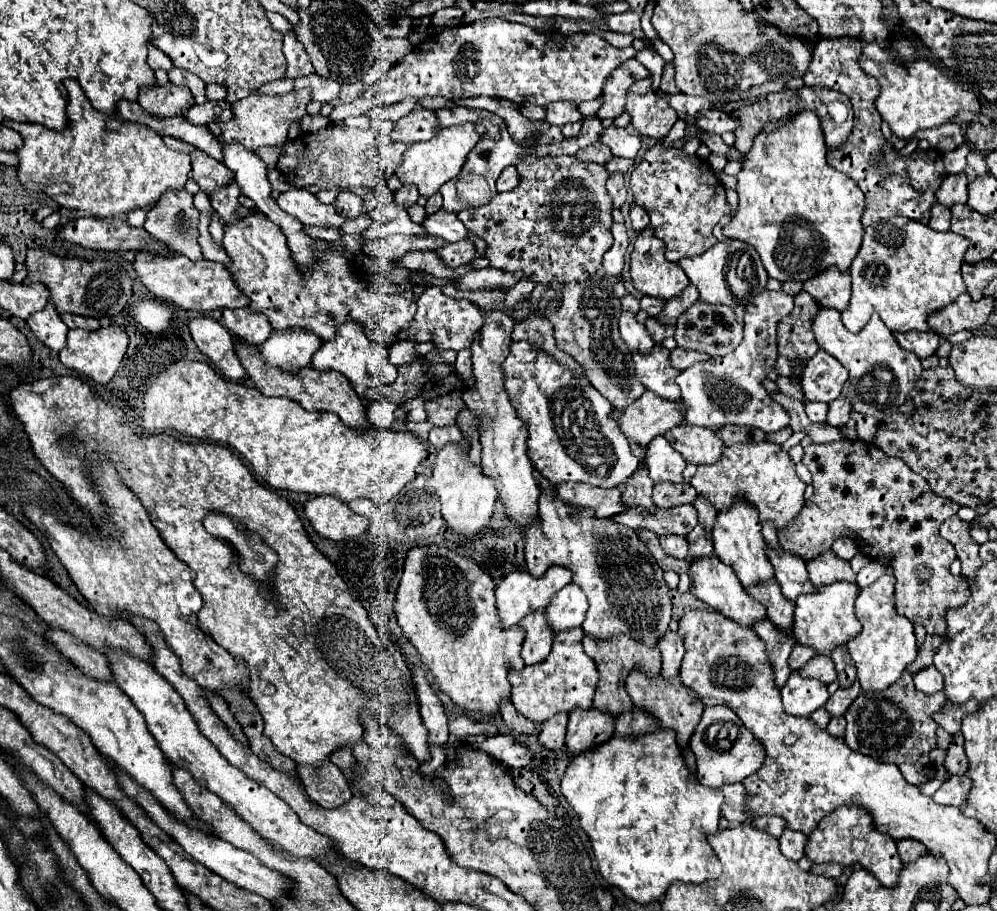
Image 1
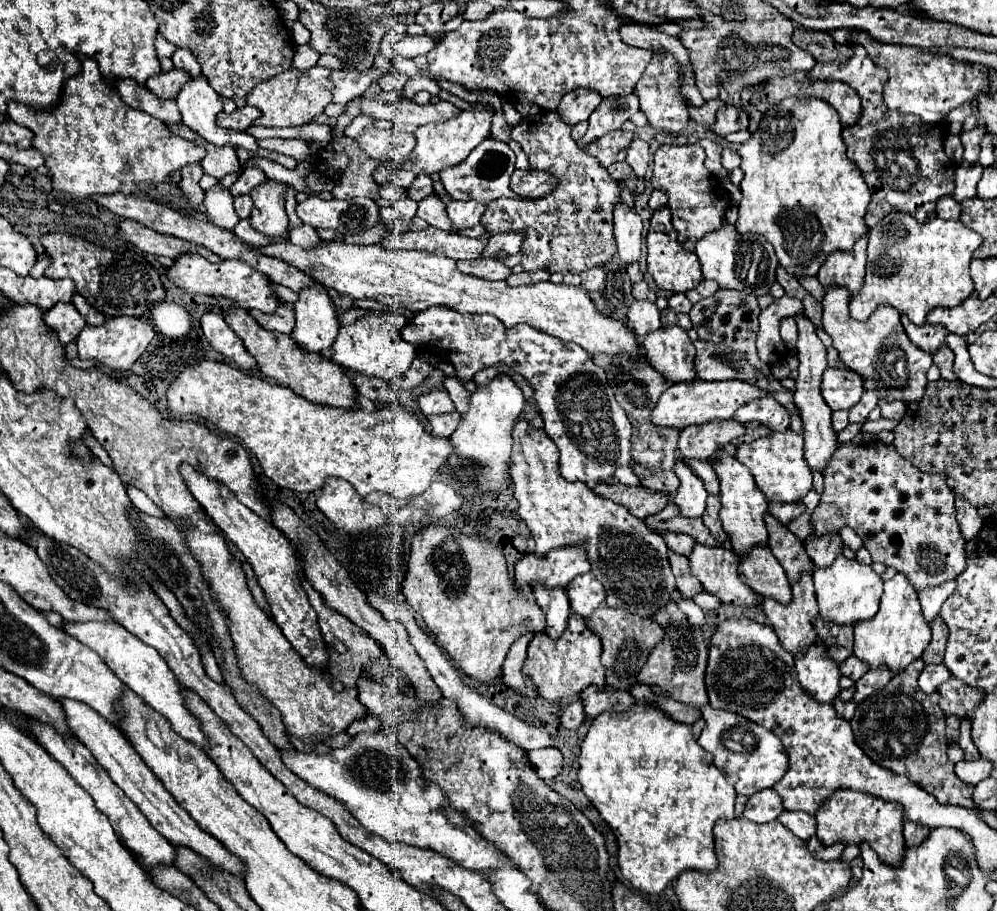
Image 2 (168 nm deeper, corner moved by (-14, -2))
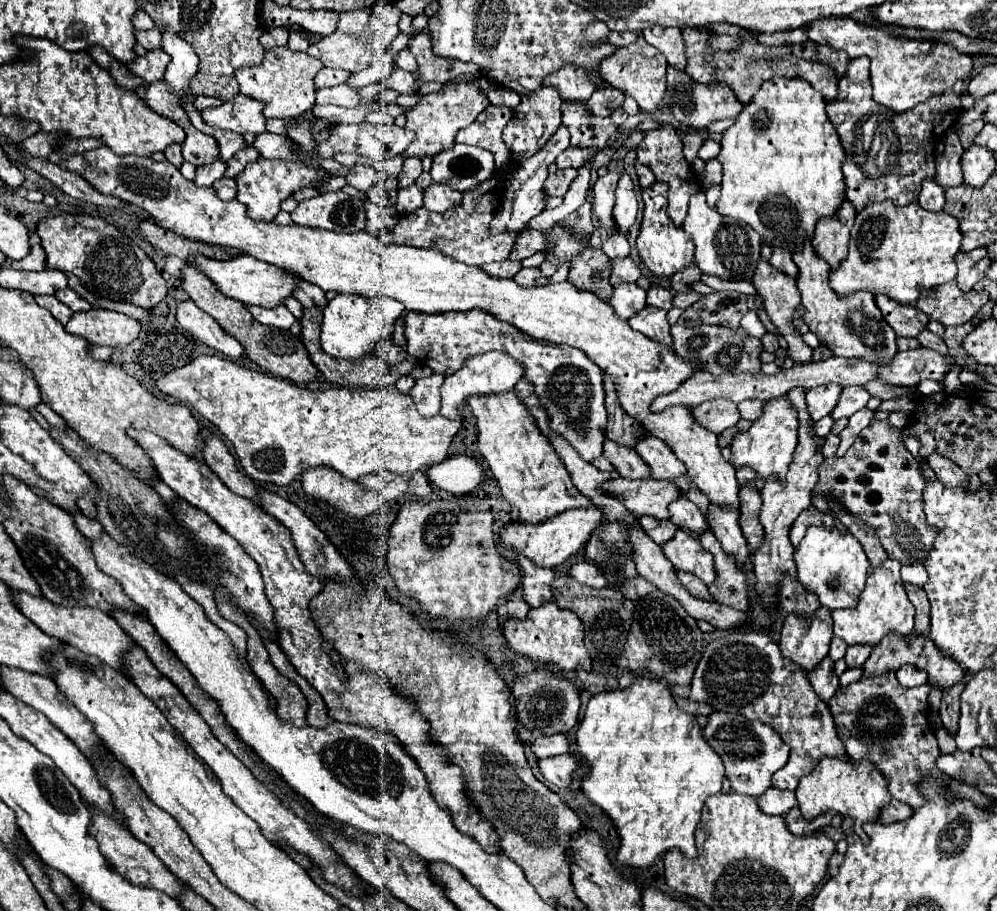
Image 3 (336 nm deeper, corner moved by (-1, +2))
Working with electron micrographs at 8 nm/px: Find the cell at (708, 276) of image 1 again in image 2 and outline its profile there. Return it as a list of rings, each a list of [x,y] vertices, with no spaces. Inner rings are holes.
[[[722,220],[722,226],[706,236],[702,236],[696,242],[696,256],[702,264],[704,278],[716,280],[720,288],[740,290],[746,294],[762,296],[770,292],[770,286],[776,282],[776,266],[778,258],[774,254],[774,248],[762,234],[738,234],[732,224]]]

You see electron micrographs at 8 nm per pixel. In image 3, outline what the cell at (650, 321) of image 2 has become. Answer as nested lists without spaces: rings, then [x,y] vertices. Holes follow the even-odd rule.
[[[637,284],[615,286],[615,292],[609,300],[615,314],[623,320],[629,320],[633,314],[639,314],[645,308],[645,290]]]

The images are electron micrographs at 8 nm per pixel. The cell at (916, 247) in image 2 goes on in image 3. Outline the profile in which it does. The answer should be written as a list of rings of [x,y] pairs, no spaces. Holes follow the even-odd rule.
[[[891,200],[869,204],[857,214],[851,230],[849,254],[841,266],[831,272],[831,288],[839,296],[859,290],[885,294],[899,304],[915,304],[919,290],[935,290],[957,276],[955,254],[961,246],[961,230],[957,218],[947,212],[927,212],[917,202],[895,206]]]

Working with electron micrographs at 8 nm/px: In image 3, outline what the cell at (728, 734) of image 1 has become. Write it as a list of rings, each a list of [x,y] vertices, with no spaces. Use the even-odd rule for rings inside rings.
[[[713,712],[707,716],[707,724],[703,728],[703,738],[707,744],[721,754],[727,770],[727,778],[731,782],[731,790],[737,794],[757,796],[763,794],[771,786],[771,776],[785,766],[789,758],[789,748],[781,742],[781,736],[767,724],[759,720],[747,720],[741,714],[729,712]]]

